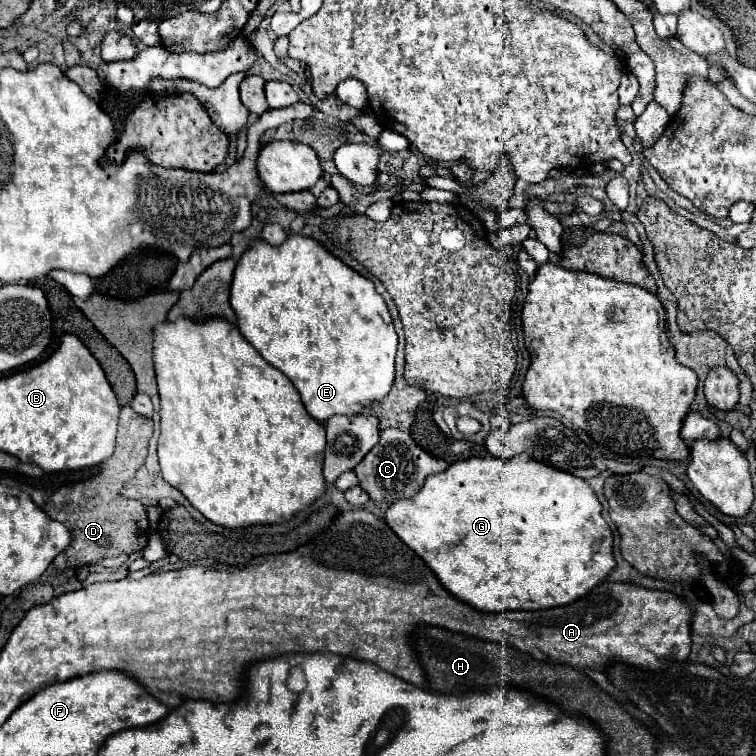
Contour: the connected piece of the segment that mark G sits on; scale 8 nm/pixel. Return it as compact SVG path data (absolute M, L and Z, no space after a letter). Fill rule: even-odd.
M487 455L487 457L471 457L467 461L457 461L451 467L447 467L443 473L429 475L429 479L425 479L423 487L413 497L391 503L385 511L385 523L391 527L391 531L395 531L395 535L399 535L399 539L405 545L409 545L411 551L415 551L429 565L429 569L439 579L439 583L443 587L447 587L447 591L451 591L451 595L455 599L465 601L467 605L471 605L473 609L483 611L483 613L517 611L517 609L539 611L539 609L569 605L569 603L577 601L581 595L585 595L587 591L591 591L615 567L613 549L611 549L613 535L611 535L609 525L601 517L601 503L595 497L593 489L583 479L577 479L575 475L569 475L565 471L559 471L545 463L539 463L539 461L531 459L529 455L519 455L513 459L501 459L501 457Z

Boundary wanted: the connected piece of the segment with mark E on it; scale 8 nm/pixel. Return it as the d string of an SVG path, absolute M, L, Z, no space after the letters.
M291 235L291 237L285 239L285 243L281 247L271 247L271 245L267 245L265 241L259 239L249 251L243 253L243 257L239 259L239 263L235 267L233 285L231 285L231 299L229 301L231 301L233 309L235 309L237 327L239 327L241 335L259 351L259 355L269 365L273 365L275 369L279 369L283 375L289 377L289 381L299 391L301 401L303 401L307 413L313 419L317 419L319 423L327 423L327 419L331 419L333 415L359 415L373 401L381 401L383 397L389 395L389 391L393 387L393 379L395 379L395 353L397 353L397 333L393 329L393 321L391 321L389 309L387 309L383 297L377 293L375 285L369 279L365 279L363 275L359 275L357 271L347 267L343 261L333 257L315 239L301 237L301 235Z

